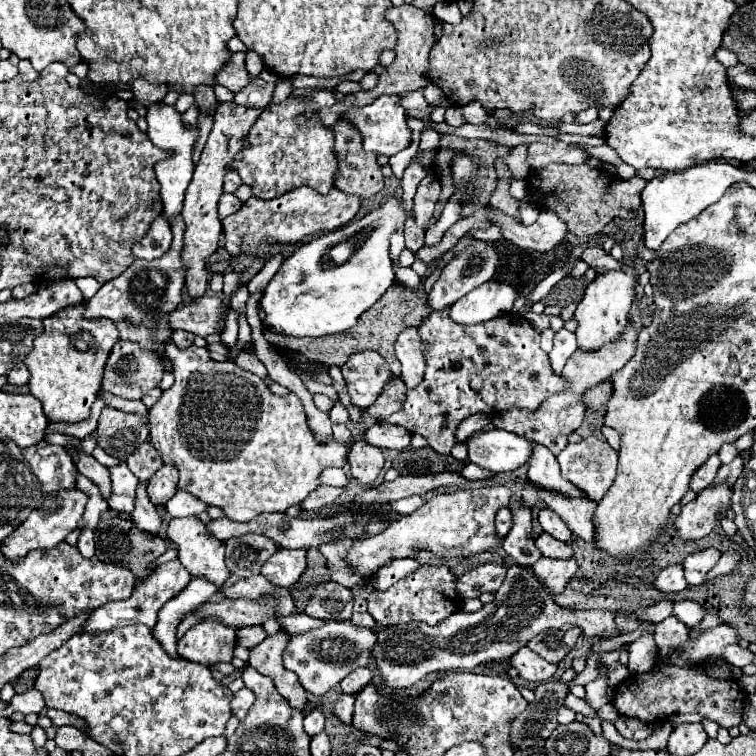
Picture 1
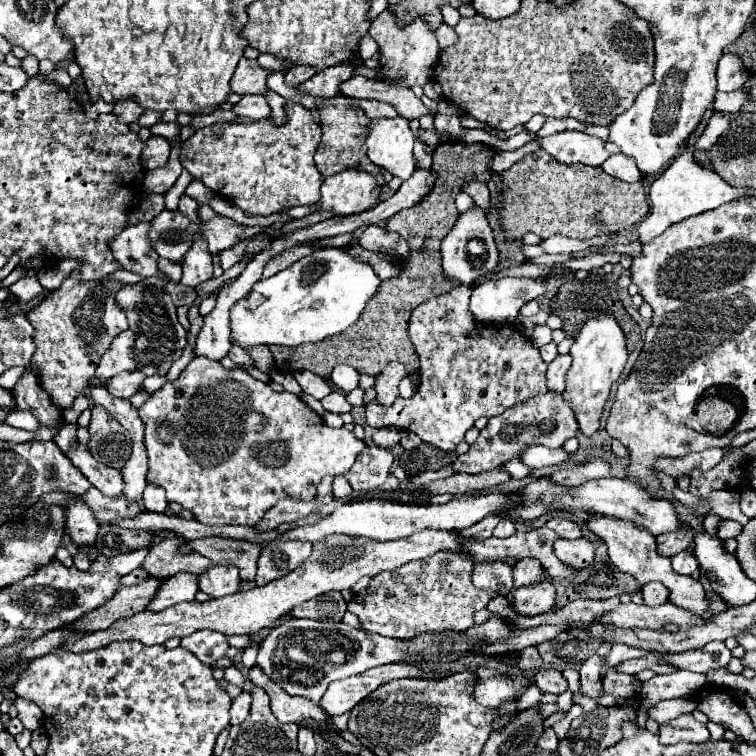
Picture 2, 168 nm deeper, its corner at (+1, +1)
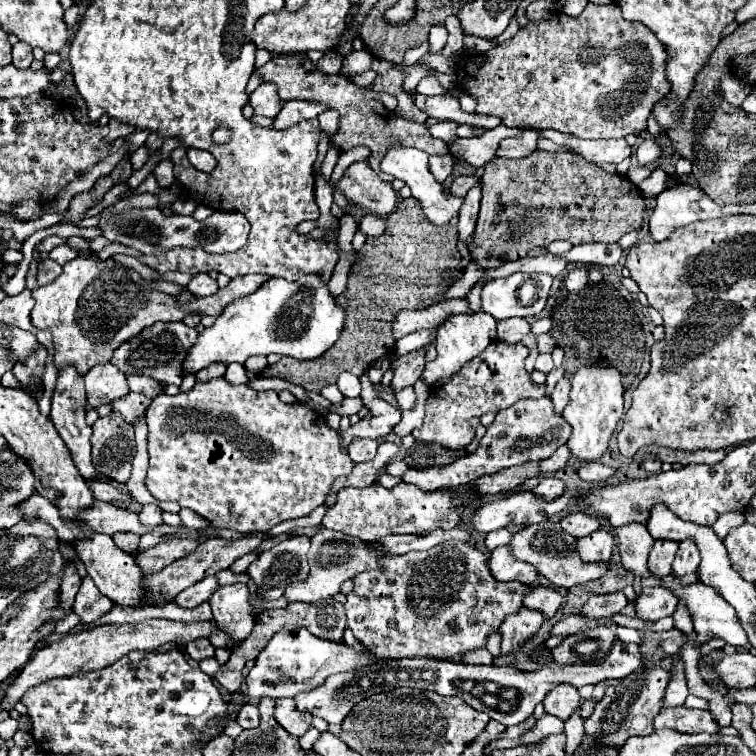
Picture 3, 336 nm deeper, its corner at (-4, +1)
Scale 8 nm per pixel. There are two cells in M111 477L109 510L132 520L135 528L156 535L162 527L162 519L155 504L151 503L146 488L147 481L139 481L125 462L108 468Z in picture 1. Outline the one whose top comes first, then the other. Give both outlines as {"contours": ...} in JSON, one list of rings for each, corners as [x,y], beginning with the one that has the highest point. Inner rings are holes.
{"contours":[[[[125,462],[108,468],[108,472],[111,477],[111,497],[107,502],[109,510],[129,517],[134,511],[138,477],[130,471]]],[[[139,481],[134,511],[132,511],[128,519],[132,520],[135,528],[156,535],[160,531],[163,521],[160,519],[160,514],[156,511],[155,504],[151,503],[148,498],[147,486],[147,481]]]]}

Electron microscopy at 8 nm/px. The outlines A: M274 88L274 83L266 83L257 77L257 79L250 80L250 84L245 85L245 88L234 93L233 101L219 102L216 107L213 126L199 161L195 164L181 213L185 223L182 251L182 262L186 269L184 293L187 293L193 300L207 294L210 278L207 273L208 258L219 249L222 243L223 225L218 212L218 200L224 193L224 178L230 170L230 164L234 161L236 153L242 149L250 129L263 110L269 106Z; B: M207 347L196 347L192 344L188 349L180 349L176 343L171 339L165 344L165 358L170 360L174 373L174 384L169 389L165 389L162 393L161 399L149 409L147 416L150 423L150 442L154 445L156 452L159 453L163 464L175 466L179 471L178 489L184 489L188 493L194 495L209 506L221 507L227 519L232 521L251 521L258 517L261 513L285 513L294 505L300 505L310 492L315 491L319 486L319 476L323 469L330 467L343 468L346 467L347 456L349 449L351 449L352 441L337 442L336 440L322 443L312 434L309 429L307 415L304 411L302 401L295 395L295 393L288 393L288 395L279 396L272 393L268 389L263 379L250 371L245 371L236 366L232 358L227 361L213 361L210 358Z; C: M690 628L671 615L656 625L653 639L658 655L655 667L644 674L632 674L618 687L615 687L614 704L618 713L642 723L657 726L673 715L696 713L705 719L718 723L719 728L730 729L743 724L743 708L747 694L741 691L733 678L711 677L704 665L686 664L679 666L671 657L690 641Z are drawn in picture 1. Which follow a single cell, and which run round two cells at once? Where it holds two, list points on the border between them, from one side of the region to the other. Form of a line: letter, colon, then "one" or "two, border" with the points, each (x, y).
A: two, border (232, 101), (237, 104), (263, 109)
B: one
C: one

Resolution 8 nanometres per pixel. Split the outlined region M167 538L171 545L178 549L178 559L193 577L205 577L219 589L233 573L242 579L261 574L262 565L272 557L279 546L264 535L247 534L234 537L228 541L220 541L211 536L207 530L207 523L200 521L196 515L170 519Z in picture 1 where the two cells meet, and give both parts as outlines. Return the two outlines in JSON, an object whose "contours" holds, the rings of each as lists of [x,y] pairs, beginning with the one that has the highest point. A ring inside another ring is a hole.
{"contours":[[[[196,515],[187,517],[170,519],[167,530],[167,538],[171,541],[171,545],[178,549],[178,559],[180,563],[186,567],[190,575],[193,577],[205,577],[215,584],[219,589],[225,581],[228,580],[231,573],[225,565],[225,541],[211,536],[207,530],[207,523],[200,521]]],[[[258,534],[234,537],[225,544],[226,568],[242,579],[261,574],[262,565],[279,549],[273,540]]]]}

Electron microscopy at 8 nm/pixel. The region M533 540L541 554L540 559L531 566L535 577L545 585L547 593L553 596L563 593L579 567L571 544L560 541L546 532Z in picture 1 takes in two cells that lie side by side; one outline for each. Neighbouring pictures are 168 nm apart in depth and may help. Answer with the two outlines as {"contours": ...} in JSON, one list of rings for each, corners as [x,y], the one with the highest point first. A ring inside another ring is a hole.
{"contours":[[[[546,532],[533,540],[536,549],[540,551],[543,557],[566,560],[575,556],[574,550],[569,542],[560,541],[548,535]]],[[[541,556],[538,561],[531,566],[535,577],[545,585],[547,593],[553,596],[563,593],[568,581],[578,570],[576,556],[569,559],[553,559]]]]}

